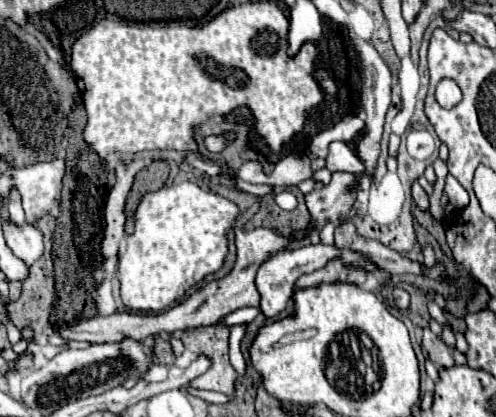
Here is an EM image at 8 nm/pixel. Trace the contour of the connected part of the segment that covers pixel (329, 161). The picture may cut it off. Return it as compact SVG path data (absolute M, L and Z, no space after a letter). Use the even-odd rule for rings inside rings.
M332 142L326 158L326 168L330 172L364 172L362 162L344 142Z

